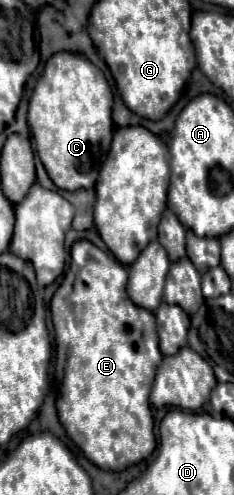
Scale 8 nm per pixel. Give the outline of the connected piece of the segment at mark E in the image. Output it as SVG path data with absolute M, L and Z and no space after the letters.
M80 240L70 250L70 268L50 302L56 332L56 358L64 360L66 366L56 400L58 418L70 440L94 466L116 472L145 461L157 447L148 394L156 366L162 362L154 313L134 306L126 286L128 270L112 254L102 252L88 240Z

